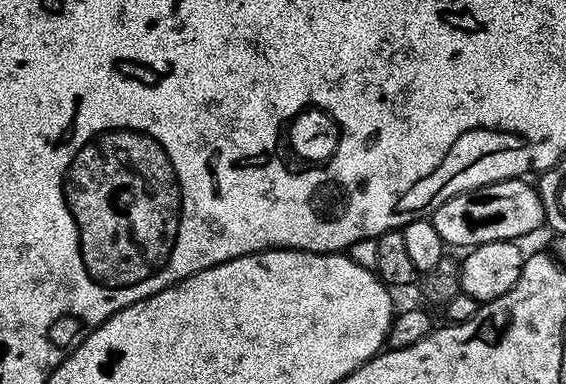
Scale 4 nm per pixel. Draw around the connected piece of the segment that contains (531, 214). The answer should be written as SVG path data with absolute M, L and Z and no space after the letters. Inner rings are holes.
M522 178L497 180L494 184L456 194L448 198L448 202L436 206L432 219L443 245L469 250L488 242L518 242L523 239L521 236L536 231L538 227L541 229L546 223L542 199L538 197L537 187L526 182Z

